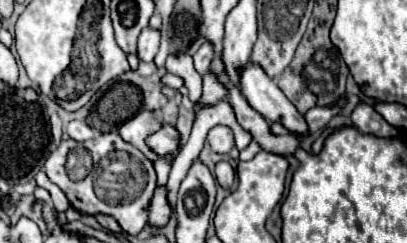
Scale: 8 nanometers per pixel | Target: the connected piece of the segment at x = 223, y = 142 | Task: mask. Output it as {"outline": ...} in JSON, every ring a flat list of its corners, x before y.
{"outline":[[216,125,216,127,212,127,210,133,208,133,208,143,210,143,210,147,212,147,216,153,226,155,226,153,230,153,230,149,234,147,234,135,232,135,232,131,230,131,228,127]]}

